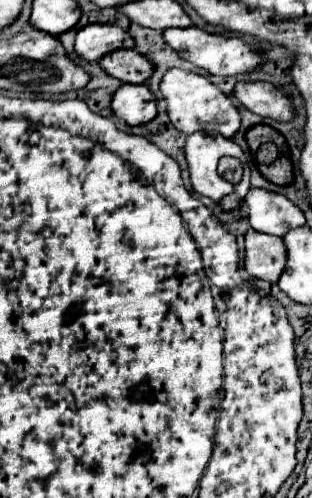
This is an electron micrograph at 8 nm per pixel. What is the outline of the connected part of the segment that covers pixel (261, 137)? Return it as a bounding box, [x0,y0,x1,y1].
[246,125,286,151]

